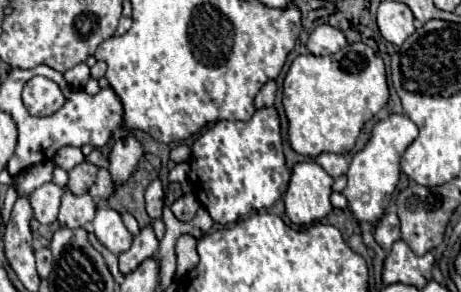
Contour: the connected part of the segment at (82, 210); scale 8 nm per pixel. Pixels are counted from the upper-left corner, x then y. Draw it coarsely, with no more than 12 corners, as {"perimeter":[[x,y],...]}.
{"perimeter":[[65,190],[59,224],[87,226],[95,218],[97,204],[91,194],[75,196]]}

